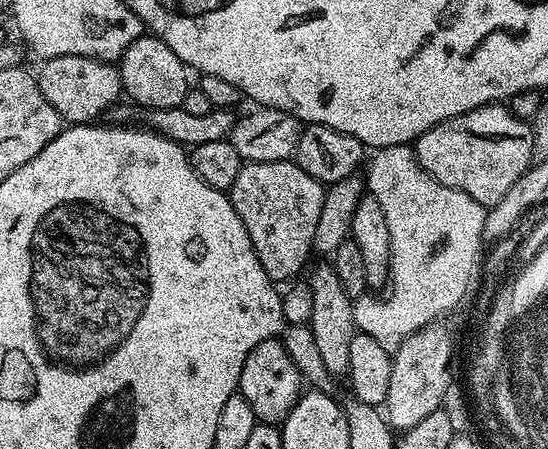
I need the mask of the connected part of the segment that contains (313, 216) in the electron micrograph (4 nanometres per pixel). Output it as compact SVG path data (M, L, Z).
M293 159L280 162L243 163L240 174L236 174L236 182L228 193L236 214L240 214L240 222L244 222L244 230L248 230L248 238L256 250L256 258L260 258L260 266L275 282L290 282L306 264L306 259L314 252L313 238L316 224L320 219L320 210L324 206L327 189L312 174L300 170Z

